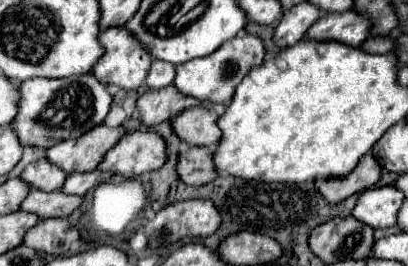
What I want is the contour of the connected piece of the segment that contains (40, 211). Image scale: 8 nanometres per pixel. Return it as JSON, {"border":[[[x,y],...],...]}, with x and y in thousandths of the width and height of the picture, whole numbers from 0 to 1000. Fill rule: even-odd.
{"border":[[[78,711],[69,741],[49,763],[49,793],[83,801],[98,823],[137,823],[137,816],[167,816],[181,786],[196,778],[201,756],[206,756],[201,741],[172,741],[142,718],[108,726],[108,718]]]}

